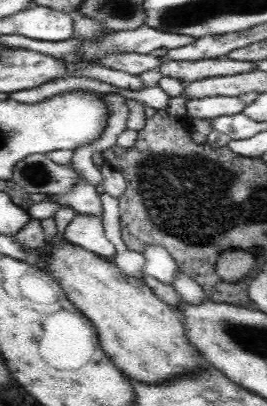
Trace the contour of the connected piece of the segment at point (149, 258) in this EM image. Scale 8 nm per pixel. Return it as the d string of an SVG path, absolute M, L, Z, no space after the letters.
M148 246L143 251L145 257L144 272L165 285L174 287L174 278L178 273L175 259L162 246Z

